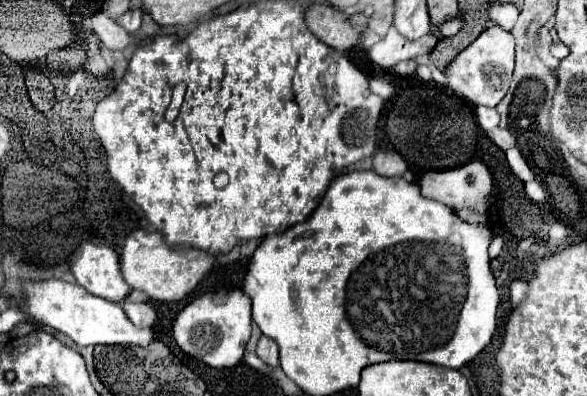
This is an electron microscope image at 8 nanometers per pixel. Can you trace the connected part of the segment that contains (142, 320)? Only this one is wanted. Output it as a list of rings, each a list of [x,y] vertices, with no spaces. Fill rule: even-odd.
[[[123,302],[121,304],[127,318],[137,326],[137,328],[147,328],[153,326],[153,322],[157,320],[157,314],[153,310],[151,304],[133,304],[133,302]]]

